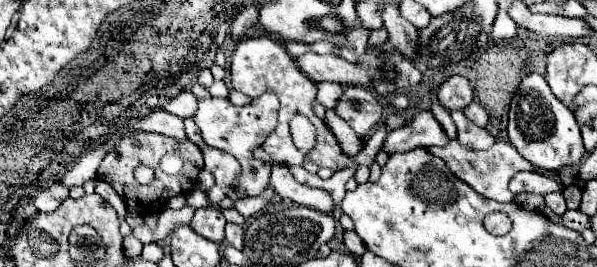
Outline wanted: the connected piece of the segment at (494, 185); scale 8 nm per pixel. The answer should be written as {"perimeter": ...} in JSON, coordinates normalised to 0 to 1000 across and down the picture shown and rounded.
{"perimeter":[[[755,524],[749,547],[719,547],[715,554],[722,577],[735,584],[749,622],[752,637],[776,682],[782,682],[792,712],[799,712],[806,734],[812,742],[822,742],[822,749],[832,749],[832,757],[859,757],[859,727],[853,712],[853,674],[859,652],[866,644],[903,644],[910,659],[923,659],[923,644],[913,644],[913,637],[899,637],[896,622],[889,622],[883,599],[873,592],[873,577],[863,562],[863,547],[856,547],[853,532],[846,524],[832,524],[819,562],[786,562],[786,554],[776,554],[765,524]]]}

